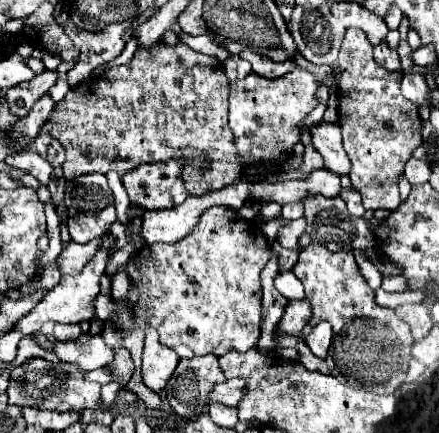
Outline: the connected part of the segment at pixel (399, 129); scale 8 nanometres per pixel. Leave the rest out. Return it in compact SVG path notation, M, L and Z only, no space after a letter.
M359 28L345 32L339 50L339 126L343 130L345 152L351 158L351 186L363 196L365 210L397 210L401 204L397 180L411 152L423 142L423 122L417 106L401 96L399 84L403 74L383 70L373 62L371 50L371 42Z

